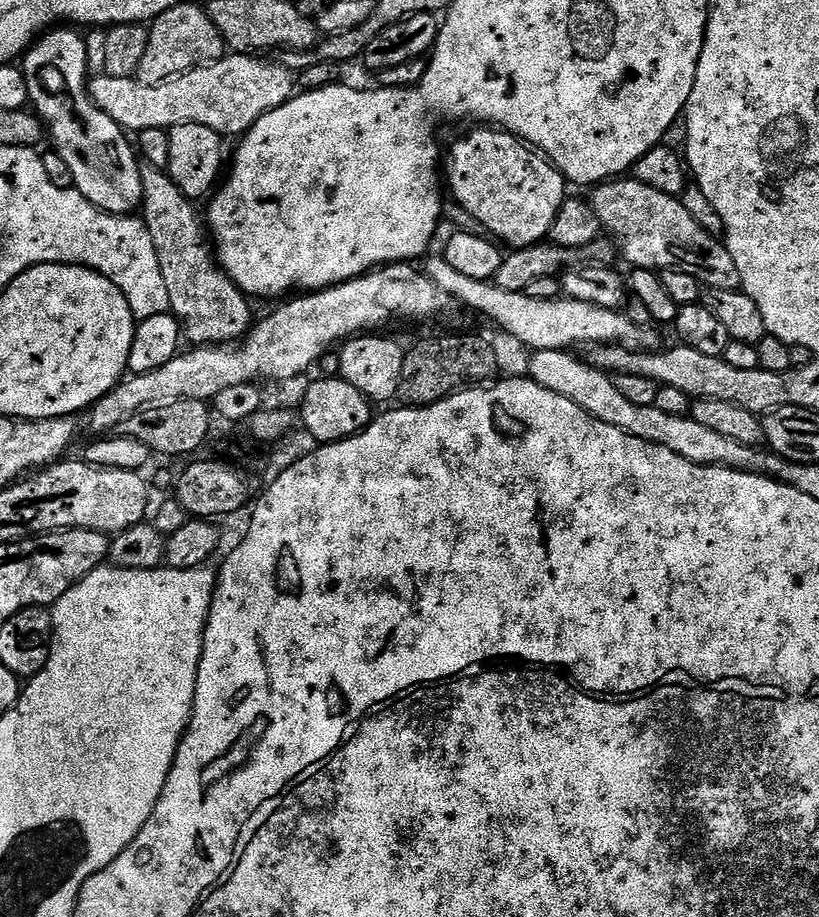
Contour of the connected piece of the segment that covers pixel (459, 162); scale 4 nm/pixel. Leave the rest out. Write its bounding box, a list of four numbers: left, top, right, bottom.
[446,126,566,250]

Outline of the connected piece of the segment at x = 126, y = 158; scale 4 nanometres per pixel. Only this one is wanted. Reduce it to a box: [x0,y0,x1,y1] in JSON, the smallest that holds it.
[22,26,144,216]

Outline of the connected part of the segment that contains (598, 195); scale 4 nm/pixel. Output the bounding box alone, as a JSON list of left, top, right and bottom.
[590,178,740,291]

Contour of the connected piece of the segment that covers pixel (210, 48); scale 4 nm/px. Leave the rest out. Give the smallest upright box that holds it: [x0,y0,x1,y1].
[135,2,226,84]

